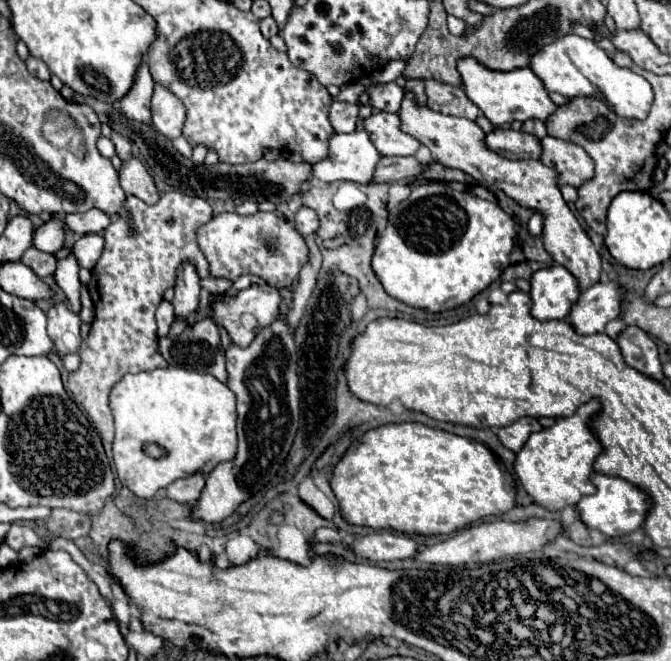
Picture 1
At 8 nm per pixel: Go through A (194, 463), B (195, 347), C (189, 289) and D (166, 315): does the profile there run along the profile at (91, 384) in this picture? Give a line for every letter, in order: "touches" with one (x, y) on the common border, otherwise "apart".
A: touches (126, 374)
B: touches (161, 353)
C: touches (180, 264)
D: touches (155, 319)

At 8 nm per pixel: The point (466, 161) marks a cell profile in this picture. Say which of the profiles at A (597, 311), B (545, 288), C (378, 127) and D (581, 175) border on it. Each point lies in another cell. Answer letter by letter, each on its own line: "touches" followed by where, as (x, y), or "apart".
A: touches (591, 285)
B: touches (571, 274)
C: touches (406, 132)
D: touches (552, 169)

